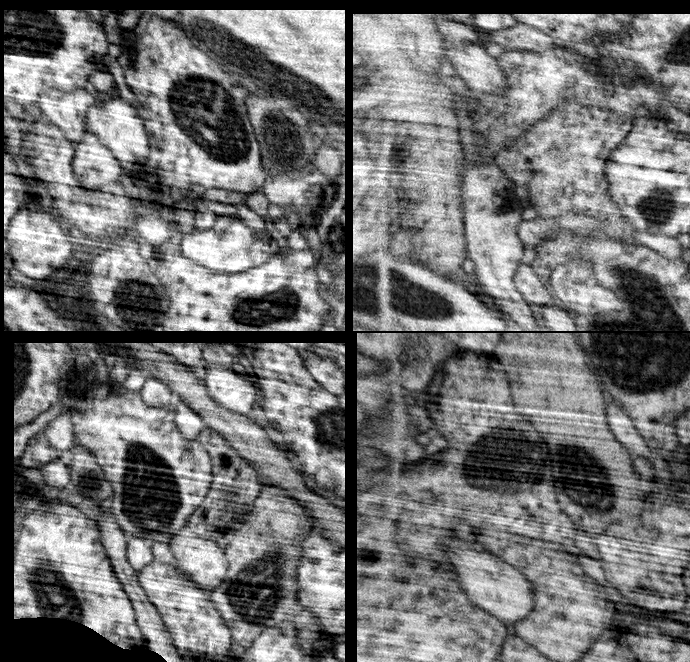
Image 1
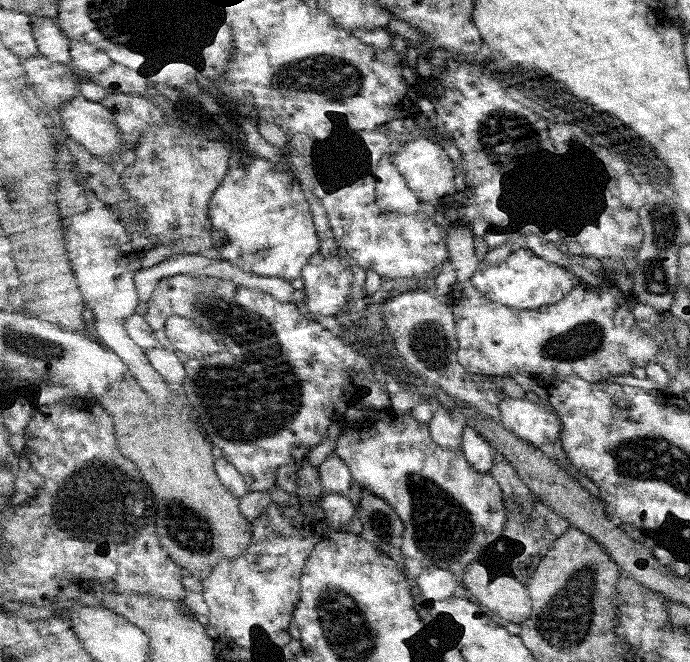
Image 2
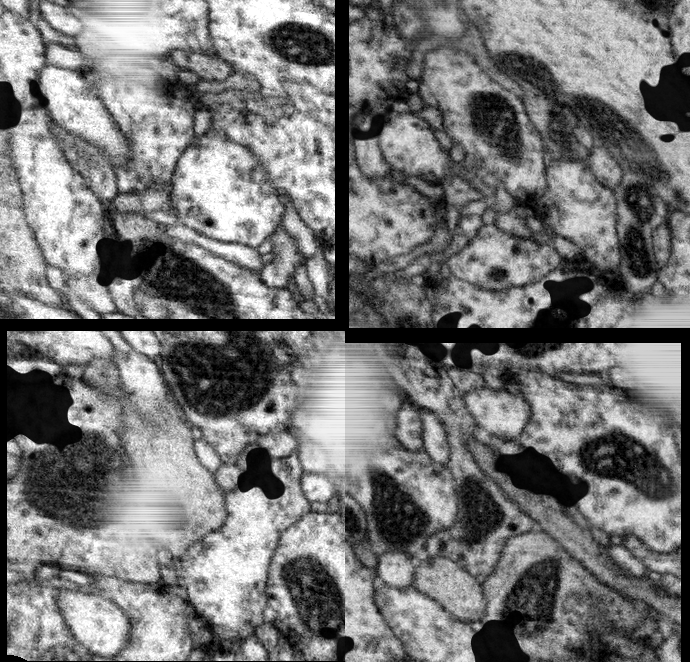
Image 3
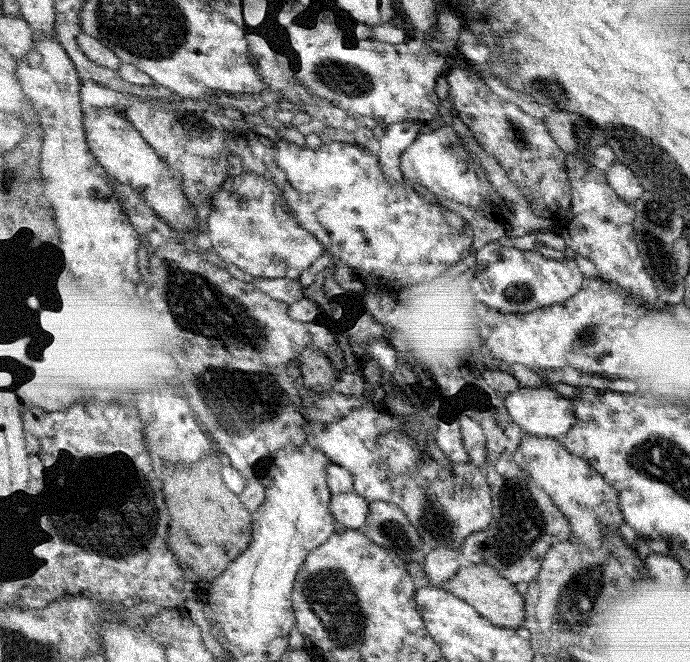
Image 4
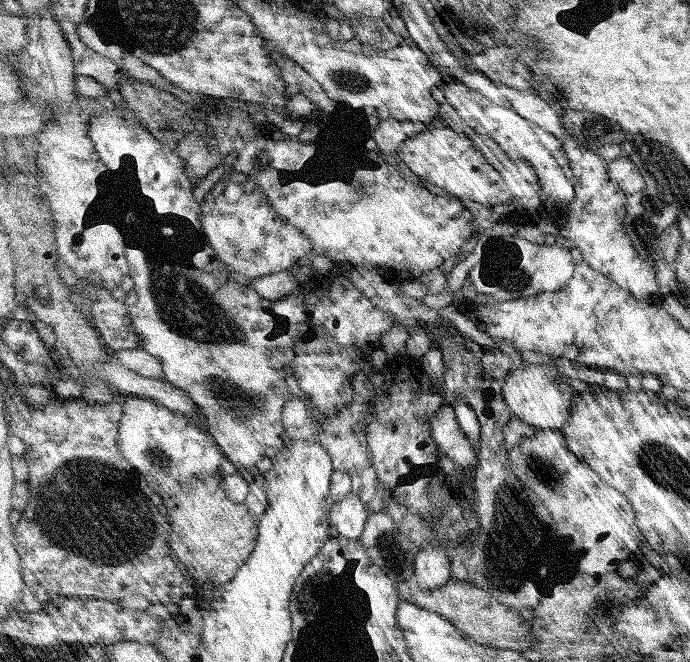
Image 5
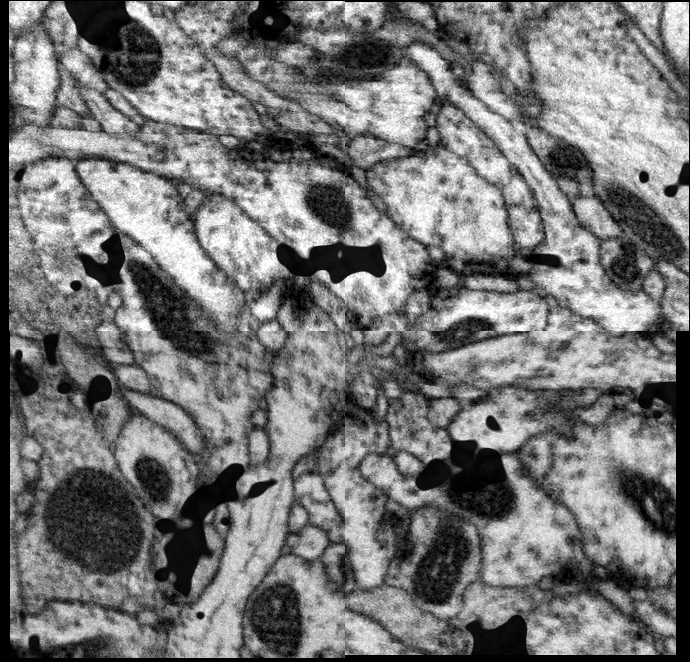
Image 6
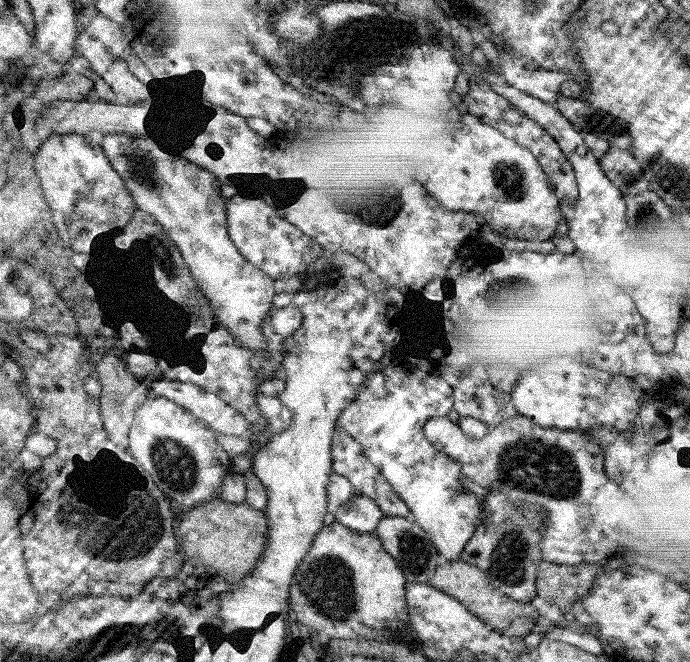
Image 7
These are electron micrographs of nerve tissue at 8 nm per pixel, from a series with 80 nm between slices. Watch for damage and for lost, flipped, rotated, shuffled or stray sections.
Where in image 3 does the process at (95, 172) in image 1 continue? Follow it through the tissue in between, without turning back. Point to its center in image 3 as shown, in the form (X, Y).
(370, 157)

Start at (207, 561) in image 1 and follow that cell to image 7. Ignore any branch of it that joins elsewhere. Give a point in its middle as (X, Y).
(469, 583)

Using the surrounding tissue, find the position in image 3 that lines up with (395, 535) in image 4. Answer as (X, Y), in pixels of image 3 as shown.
(354, 528)

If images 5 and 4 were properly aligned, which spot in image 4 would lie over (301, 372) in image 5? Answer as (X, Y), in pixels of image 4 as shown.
(299, 372)

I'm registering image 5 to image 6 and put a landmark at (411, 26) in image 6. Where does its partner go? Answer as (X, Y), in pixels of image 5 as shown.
(413, 9)

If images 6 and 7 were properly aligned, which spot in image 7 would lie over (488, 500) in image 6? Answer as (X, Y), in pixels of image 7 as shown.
(552, 476)

